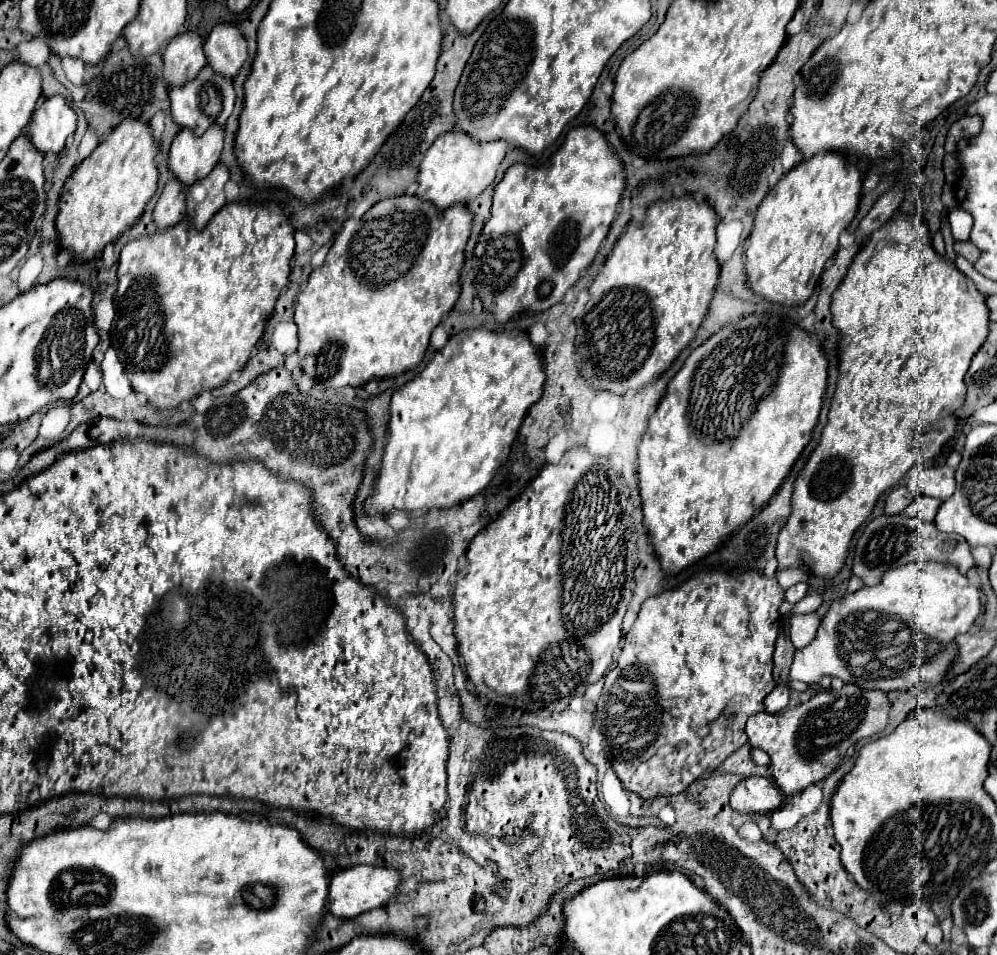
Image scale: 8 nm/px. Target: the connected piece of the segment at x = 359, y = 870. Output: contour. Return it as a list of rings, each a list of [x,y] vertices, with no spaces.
[[[355,865],[349,869],[343,869],[329,879],[329,893],[327,893],[327,911],[335,917],[353,919],[365,911],[385,907],[391,899],[391,895],[399,889],[399,873],[395,869],[387,867],[373,867],[373,865]]]

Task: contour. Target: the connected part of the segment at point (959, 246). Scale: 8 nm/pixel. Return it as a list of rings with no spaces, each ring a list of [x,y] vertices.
[[[965,241],[965,243],[953,243],[953,249],[955,249],[955,253],[967,257],[971,263],[975,263],[975,261],[981,257],[981,251],[979,251],[971,241]]]

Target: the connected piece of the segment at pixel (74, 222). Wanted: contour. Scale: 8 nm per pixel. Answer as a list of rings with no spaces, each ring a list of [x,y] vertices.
[[[127,119],[115,127],[63,185],[55,219],[59,245],[73,257],[91,261],[103,253],[107,243],[119,239],[123,231],[133,227],[157,191],[157,151],[159,143],[153,139],[147,123]]]

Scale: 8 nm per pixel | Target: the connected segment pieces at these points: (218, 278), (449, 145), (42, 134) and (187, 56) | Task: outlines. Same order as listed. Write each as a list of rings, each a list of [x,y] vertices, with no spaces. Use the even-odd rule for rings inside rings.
[[[229,203],[225,205],[219,213],[215,213],[215,217],[207,223],[207,227],[203,231],[197,231],[191,221],[183,219],[179,225],[159,231],[155,235],[145,235],[139,237],[131,243],[127,243],[121,251],[121,259],[119,259],[119,271],[117,271],[117,295],[115,295],[115,327],[111,327],[111,345],[117,351],[119,361],[123,363],[125,375],[131,381],[131,387],[137,393],[143,393],[145,399],[157,407],[157,409],[177,409],[181,403],[191,401],[193,397],[197,397],[201,391],[205,389],[217,389],[221,385],[225,385],[229,381],[229,377],[237,371],[243,369],[243,365],[247,363],[255,343],[261,339],[263,335],[263,327],[265,327],[265,319],[269,319],[275,301],[281,293],[281,289],[287,285],[289,281],[289,259],[295,253],[295,241],[293,241],[293,227],[287,223],[289,215],[275,203],[269,205],[239,205],[239,203]]]
[[[449,131],[439,135],[431,149],[427,149],[419,173],[417,173],[417,195],[425,201],[431,201],[439,211],[449,209],[451,205],[465,205],[471,199],[479,197],[497,177],[497,169],[505,157],[507,143],[505,141],[491,141],[491,143],[477,143],[467,133]]]
[[[61,95],[45,99],[33,113],[33,119],[29,123],[29,139],[35,145],[37,151],[41,153],[59,153],[65,147],[65,141],[69,135],[75,133],[77,125],[77,115],[75,111],[67,105],[67,101]]]
[[[195,31],[177,35],[163,51],[163,79],[167,81],[167,87],[193,81],[205,65],[203,39]]]

